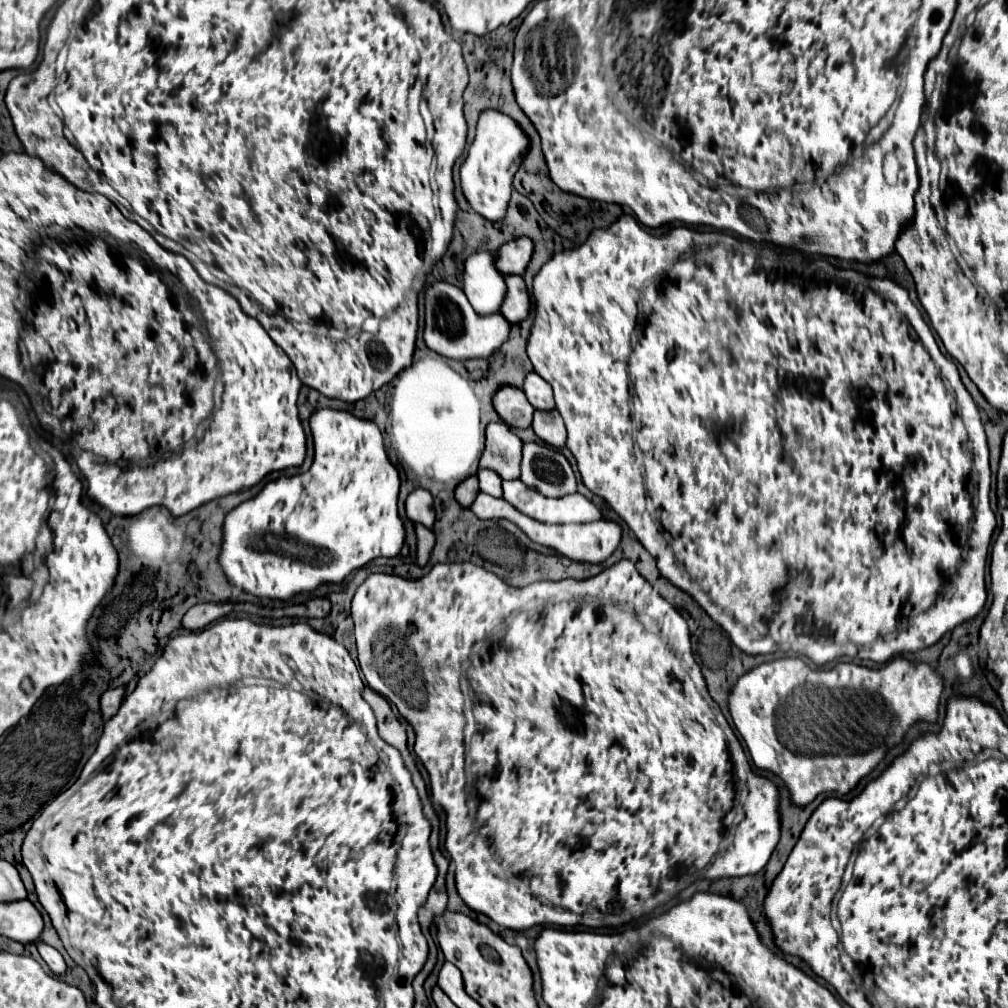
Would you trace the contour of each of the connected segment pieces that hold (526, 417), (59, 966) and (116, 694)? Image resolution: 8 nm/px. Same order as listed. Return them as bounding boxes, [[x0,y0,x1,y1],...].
[[492,387,532,429],[38,941,66,975],[100,687,126,721]]

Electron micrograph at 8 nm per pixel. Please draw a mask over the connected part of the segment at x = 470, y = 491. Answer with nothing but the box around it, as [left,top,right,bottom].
[454,475,478,507]

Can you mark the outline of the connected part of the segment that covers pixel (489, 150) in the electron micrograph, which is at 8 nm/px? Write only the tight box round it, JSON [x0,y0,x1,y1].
[460,111,528,221]

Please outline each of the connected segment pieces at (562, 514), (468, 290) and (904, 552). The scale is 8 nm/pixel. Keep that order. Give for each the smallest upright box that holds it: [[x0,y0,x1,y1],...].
[[502,481,600,523],[462,253,504,313],[526,215,996,665]]

